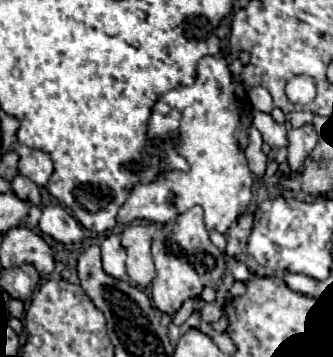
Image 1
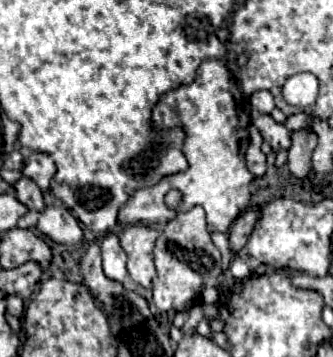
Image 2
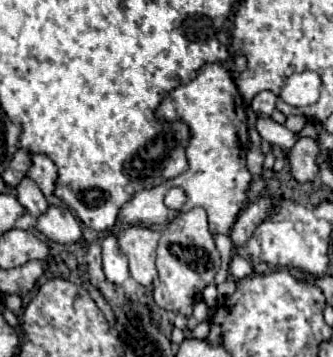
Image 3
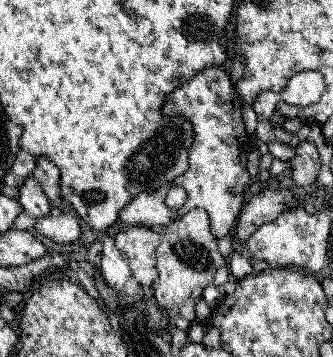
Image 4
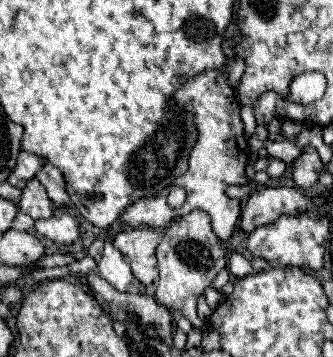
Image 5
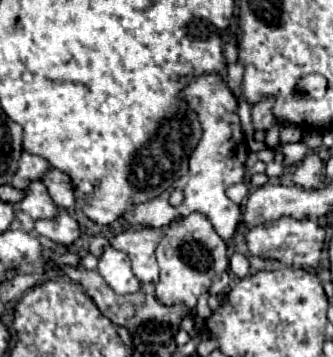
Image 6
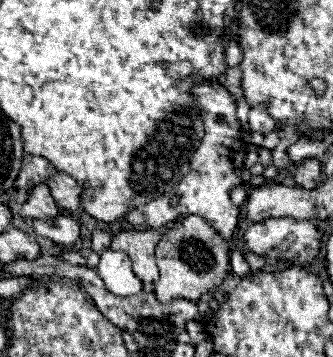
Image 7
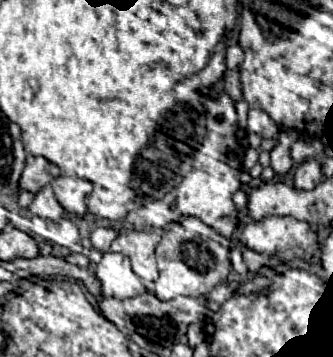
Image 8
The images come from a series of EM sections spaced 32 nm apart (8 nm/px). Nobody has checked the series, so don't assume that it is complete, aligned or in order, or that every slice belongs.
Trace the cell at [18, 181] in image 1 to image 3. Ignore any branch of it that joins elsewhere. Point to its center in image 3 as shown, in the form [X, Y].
[30, 195]

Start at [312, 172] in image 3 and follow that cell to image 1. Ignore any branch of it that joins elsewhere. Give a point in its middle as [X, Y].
[301, 141]

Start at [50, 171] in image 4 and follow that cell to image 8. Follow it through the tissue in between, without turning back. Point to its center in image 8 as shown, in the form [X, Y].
[71, 193]

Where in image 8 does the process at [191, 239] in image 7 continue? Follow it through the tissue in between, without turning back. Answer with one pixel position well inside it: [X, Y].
[192, 258]

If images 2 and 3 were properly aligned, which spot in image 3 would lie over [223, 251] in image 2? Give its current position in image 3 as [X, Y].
[223, 251]

